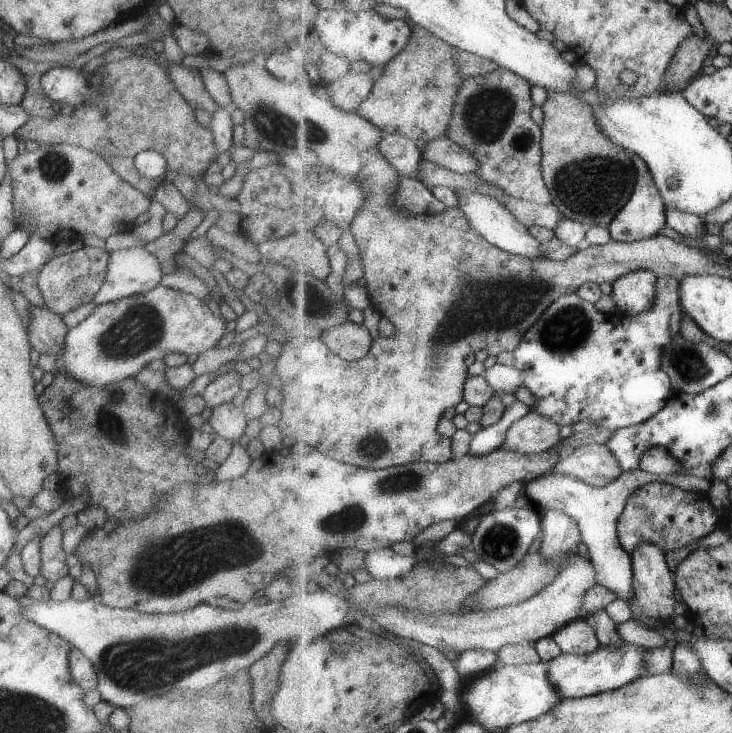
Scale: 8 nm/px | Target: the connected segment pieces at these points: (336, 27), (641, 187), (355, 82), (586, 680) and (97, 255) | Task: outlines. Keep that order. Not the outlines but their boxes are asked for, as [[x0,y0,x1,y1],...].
[[310,9,413,68],[609,154,668,243],[327,71,374,114],[548,642,646,698],[36,246,108,316]]

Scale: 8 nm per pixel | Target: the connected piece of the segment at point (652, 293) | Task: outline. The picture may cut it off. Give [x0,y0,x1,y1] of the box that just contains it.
[611,271,658,316]

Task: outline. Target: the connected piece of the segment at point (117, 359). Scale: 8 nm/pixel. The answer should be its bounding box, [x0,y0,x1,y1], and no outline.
[36,284,225,387]

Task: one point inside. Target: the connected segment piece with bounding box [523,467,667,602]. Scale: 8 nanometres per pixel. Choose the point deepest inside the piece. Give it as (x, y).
(598, 511)

